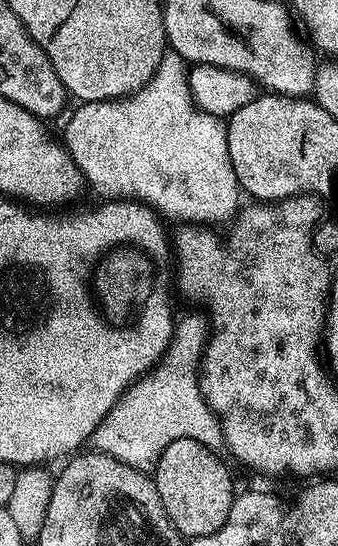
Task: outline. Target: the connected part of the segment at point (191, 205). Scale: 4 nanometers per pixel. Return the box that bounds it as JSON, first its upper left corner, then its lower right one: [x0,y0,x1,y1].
[64,50,240,225]

